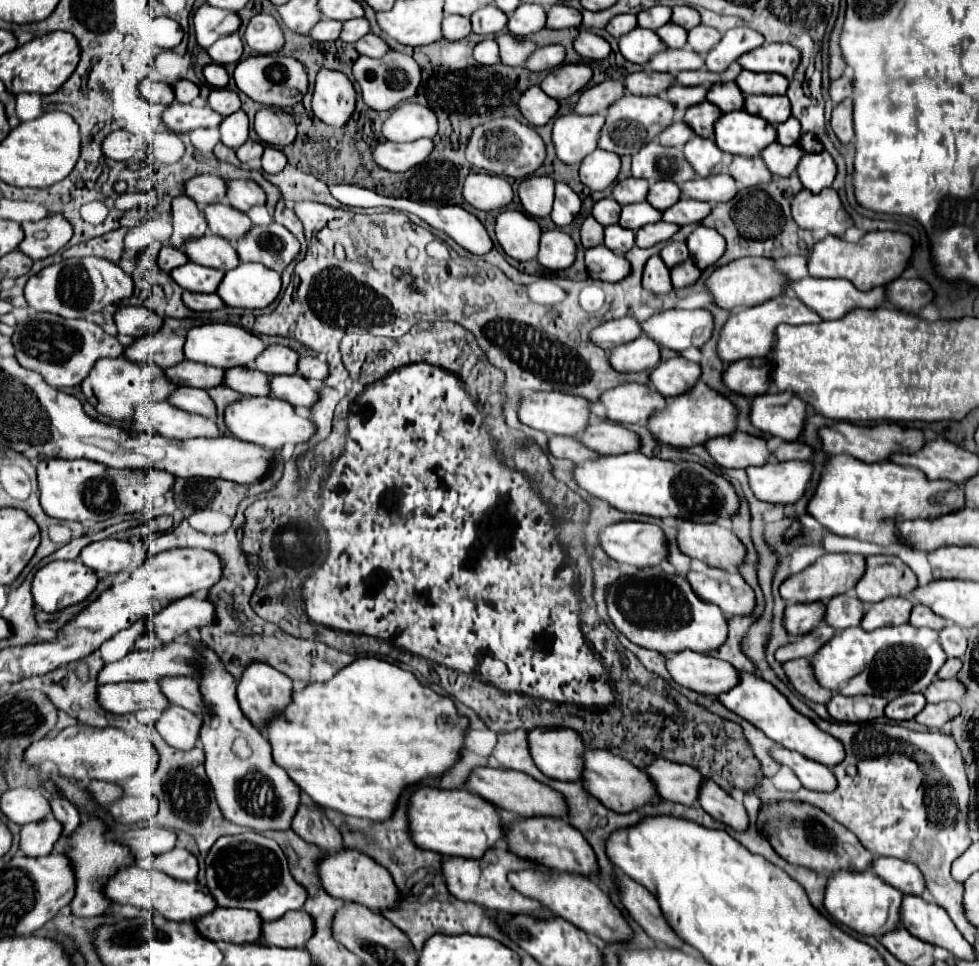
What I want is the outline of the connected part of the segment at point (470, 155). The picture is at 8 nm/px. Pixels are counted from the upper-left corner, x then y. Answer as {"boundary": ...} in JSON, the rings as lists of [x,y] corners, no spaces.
{"boundary":[[[495,118],[471,132],[471,138],[465,148],[465,158],[479,170],[497,176],[513,176],[525,178],[533,174],[545,160],[545,144],[541,136],[527,124],[517,122],[515,118]]]}

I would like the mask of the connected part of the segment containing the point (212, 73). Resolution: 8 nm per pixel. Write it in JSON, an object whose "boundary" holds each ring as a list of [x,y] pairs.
{"boundary":[[[207,64],[203,68],[203,76],[215,88],[225,88],[227,82],[229,82],[229,76],[227,76],[227,72],[225,72],[225,68],[221,64]]]}

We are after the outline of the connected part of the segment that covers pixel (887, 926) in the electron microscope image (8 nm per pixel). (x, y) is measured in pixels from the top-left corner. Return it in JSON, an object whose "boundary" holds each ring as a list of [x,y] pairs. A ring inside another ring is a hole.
{"boundary":[[[839,870],[827,878],[825,892],[823,892],[823,906],[837,922],[849,926],[859,934],[869,934],[877,938],[879,934],[897,928],[901,898],[903,894],[899,890],[885,884],[871,870],[863,870],[863,872]]]}

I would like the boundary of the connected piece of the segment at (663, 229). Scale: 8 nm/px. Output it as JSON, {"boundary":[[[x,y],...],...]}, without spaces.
{"boundary":[[[655,222],[655,224],[647,224],[643,228],[639,228],[635,232],[635,244],[639,248],[649,248],[657,242],[665,242],[669,240],[675,232],[679,230],[679,226],[675,224],[667,224],[667,222]]]}

